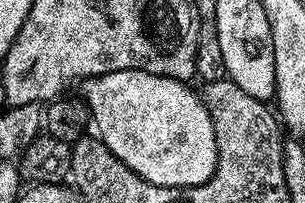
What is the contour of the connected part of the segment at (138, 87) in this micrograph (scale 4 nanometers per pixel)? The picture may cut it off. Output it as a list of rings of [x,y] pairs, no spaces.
[[[121,69],[82,79],[80,97],[92,112],[96,135],[131,171],[159,187],[200,186],[216,170],[216,133],[202,97],[180,79],[163,77],[141,69]]]

